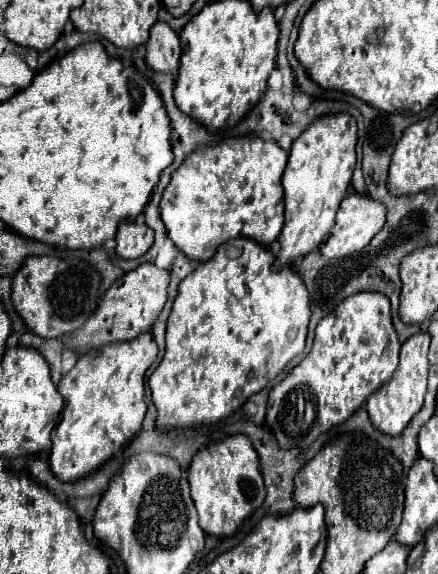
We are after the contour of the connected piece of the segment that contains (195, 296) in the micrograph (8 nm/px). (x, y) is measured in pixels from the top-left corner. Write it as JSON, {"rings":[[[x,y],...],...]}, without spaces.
{"rings":[[[235,238],[229,240],[227,244],[221,244],[217,254],[203,262],[195,272],[191,272],[181,284],[179,284],[179,294],[173,302],[169,320],[167,320],[167,350],[165,356],[161,360],[161,364],[155,368],[155,372],[149,376],[149,388],[151,388],[151,396],[153,396],[153,406],[157,408],[157,428],[177,428],[177,426],[199,426],[201,424],[213,424],[219,422],[227,416],[234,414],[245,402],[247,402],[251,394],[259,392],[261,388],[267,386],[269,380],[273,380],[277,374],[283,372],[283,368],[305,350],[305,334],[307,334],[307,324],[309,324],[309,304],[307,304],[307,290],[303,288],[303,282],[299,280],[299,276],[291,270],[291,268],[283,268],[283,270],[273,270],[273,260],[275,256],[255,244],[253,240],[247,238]]]}

